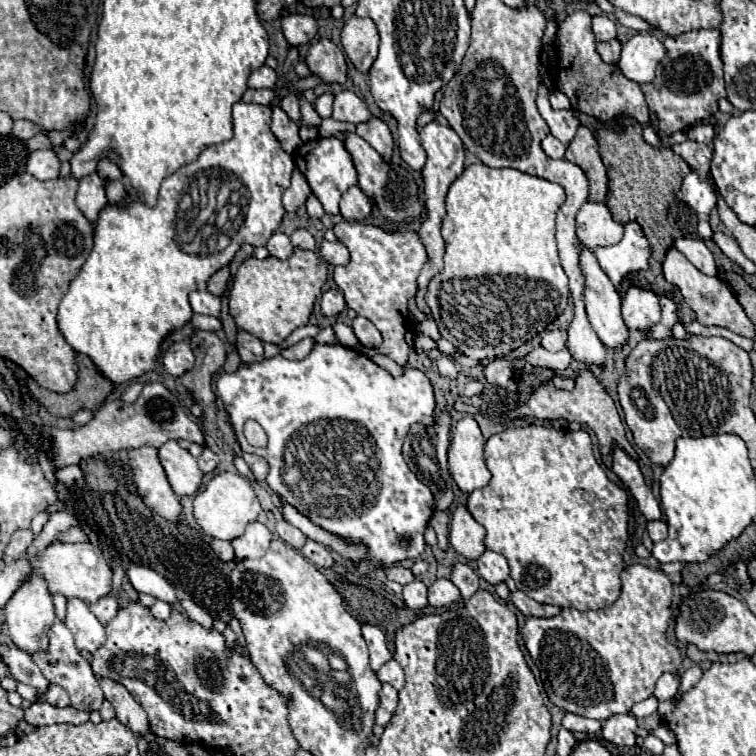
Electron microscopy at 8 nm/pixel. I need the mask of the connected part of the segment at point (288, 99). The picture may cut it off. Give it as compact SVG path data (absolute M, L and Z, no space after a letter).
M287 94L283 100L281 100L281 108L287 112L287 116L291 120L299 120L301 118L301 112L299 112L299 100L295 94Z

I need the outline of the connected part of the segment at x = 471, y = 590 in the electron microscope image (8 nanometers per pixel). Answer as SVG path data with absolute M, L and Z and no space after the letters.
M455 562L455 566L451 568L449 580L459 588L461 596L463 596L465 600L471 598L471 596L479 590L479 576L477 576L477 572L475 572L469 564Z

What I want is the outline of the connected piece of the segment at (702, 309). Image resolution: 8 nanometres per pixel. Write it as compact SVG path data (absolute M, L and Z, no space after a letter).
M669 248L667 256L665 256L665 262L663 262L663 274L665 274L667 282L675 284L681 290L685 302L695 312L695 316L701 324L705 324L705 326L711 326L711 324L723 326L723 328L729 328L731 332L735 332L739 336L747 336L747 338L755 336L751 320L743 312L743 308L737 302L737 298L733 296L733 292L725 286L725 282L717 276L707 276L701 270L697 270L677 248Z

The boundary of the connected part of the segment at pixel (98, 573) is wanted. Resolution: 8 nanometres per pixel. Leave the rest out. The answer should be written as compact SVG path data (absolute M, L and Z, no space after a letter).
M85 542L85 544L51 544L41 558L33 560L33 574L43 574L47 588L51 594L59 592L65 598L79 598L87 604L95 604L97 600L109 596L113 572L101 552L101 548Z

